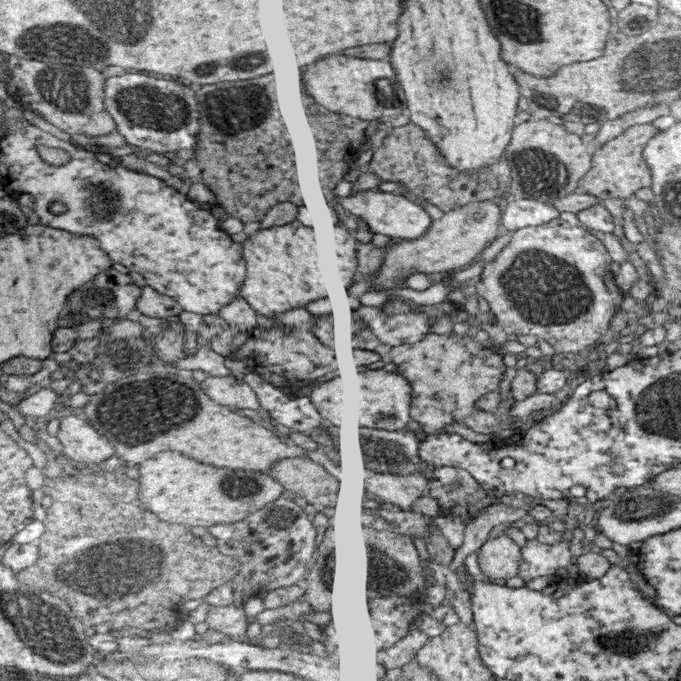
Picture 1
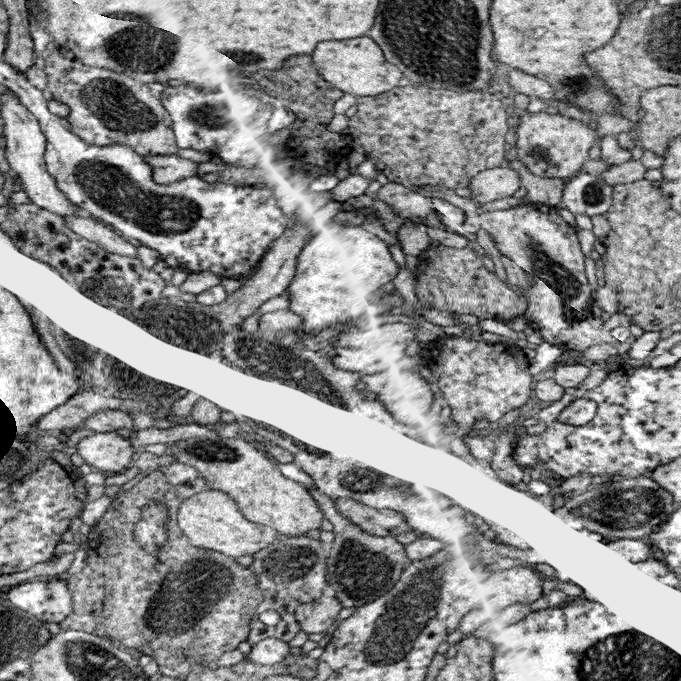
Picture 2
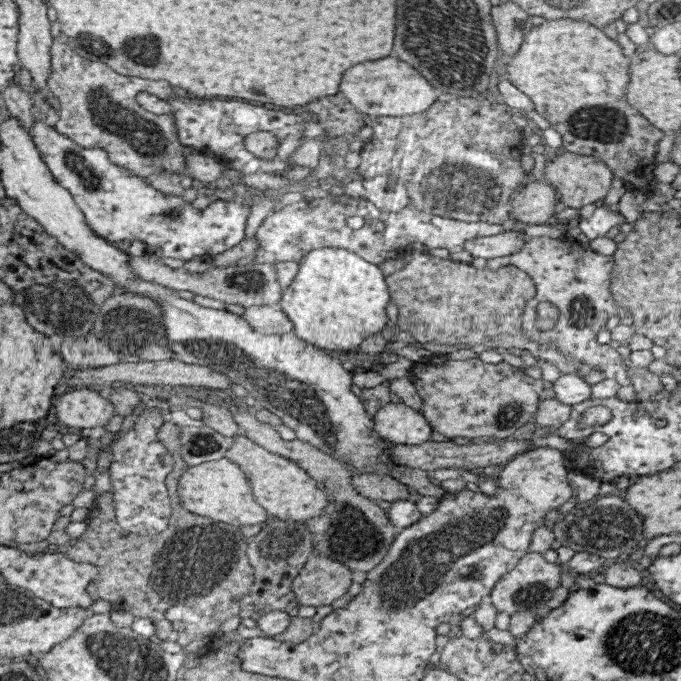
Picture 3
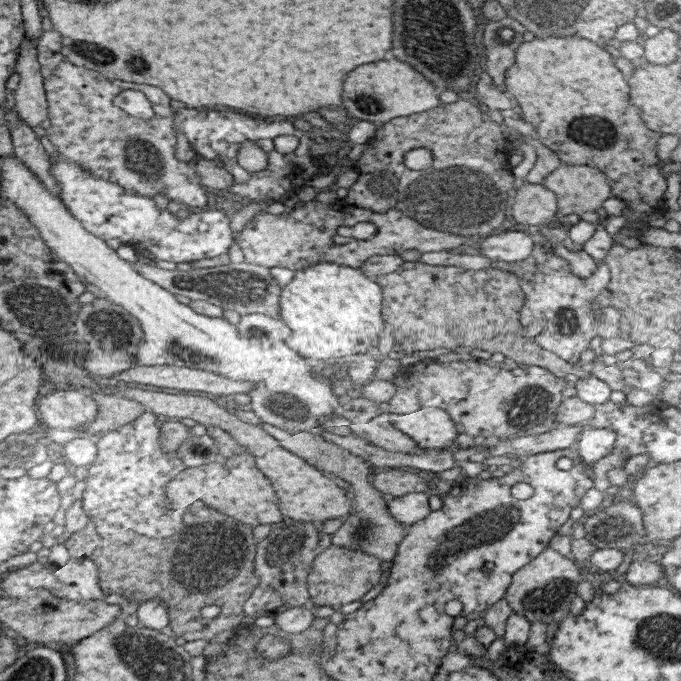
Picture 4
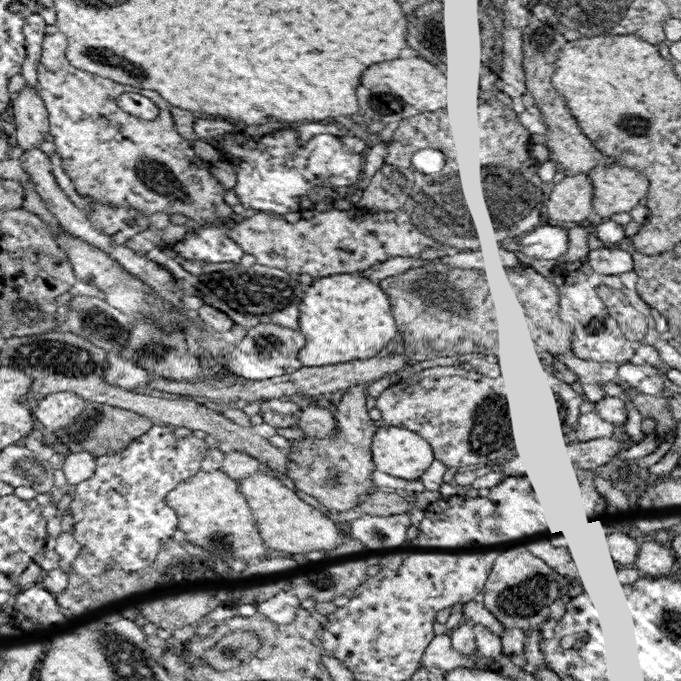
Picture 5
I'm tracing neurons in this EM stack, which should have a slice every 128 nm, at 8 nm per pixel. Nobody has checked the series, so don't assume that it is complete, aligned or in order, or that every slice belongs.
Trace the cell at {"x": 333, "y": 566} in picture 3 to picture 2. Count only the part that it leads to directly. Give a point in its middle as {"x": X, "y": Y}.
{"x": 315, "y": 617}

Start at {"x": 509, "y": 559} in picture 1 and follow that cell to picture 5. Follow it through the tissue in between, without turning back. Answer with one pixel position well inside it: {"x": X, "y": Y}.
{"x": 518, "y": 592}

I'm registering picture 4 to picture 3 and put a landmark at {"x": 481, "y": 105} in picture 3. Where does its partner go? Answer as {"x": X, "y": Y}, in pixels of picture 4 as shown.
{"x": 468, "y": 110}

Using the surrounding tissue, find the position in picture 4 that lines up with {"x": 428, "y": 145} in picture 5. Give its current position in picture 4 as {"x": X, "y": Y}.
{"x": 423, "y": 142}

